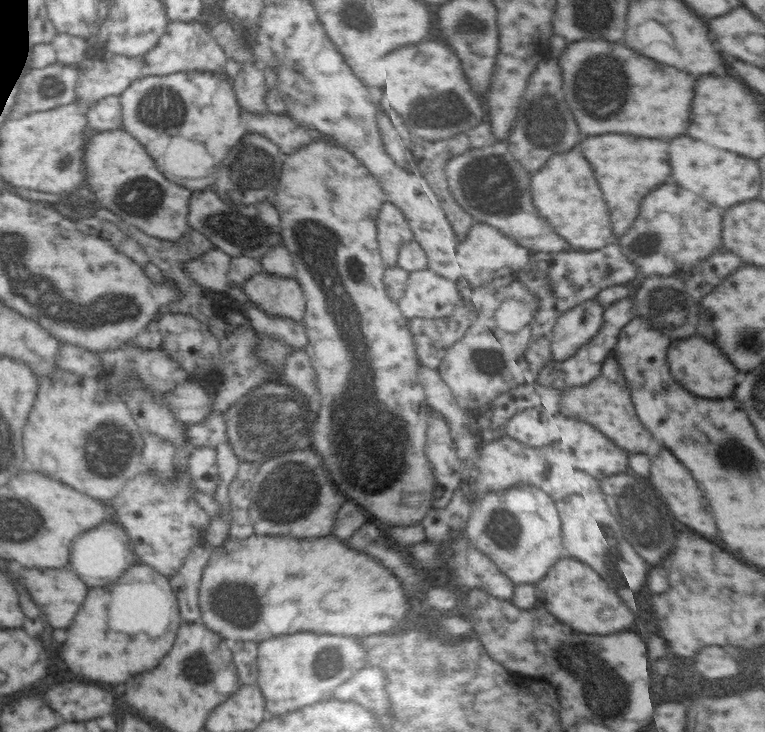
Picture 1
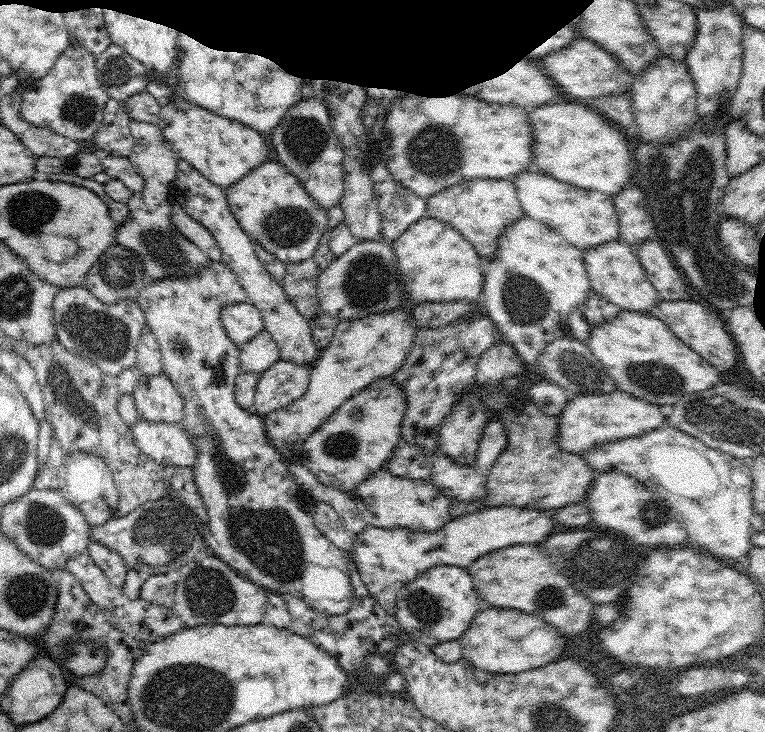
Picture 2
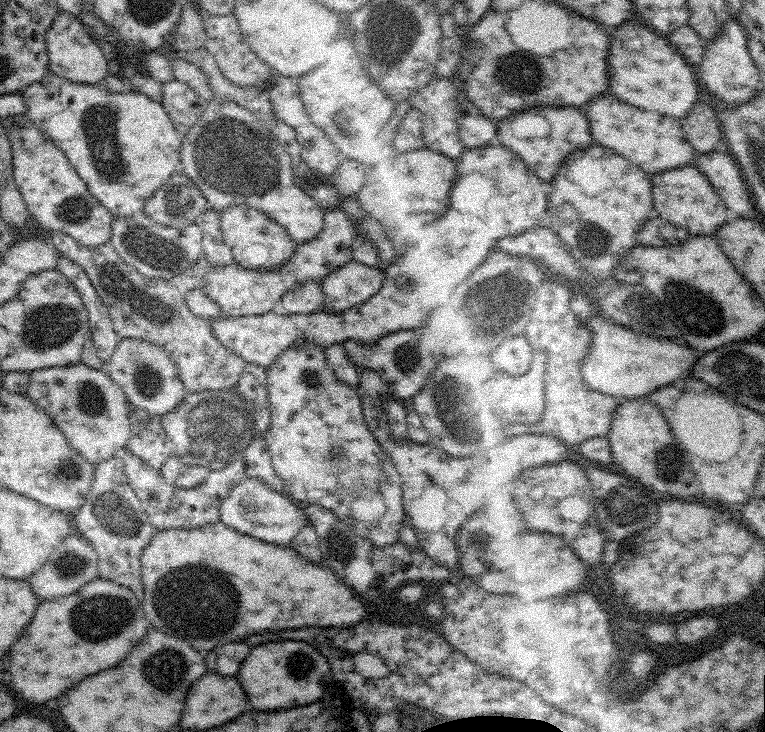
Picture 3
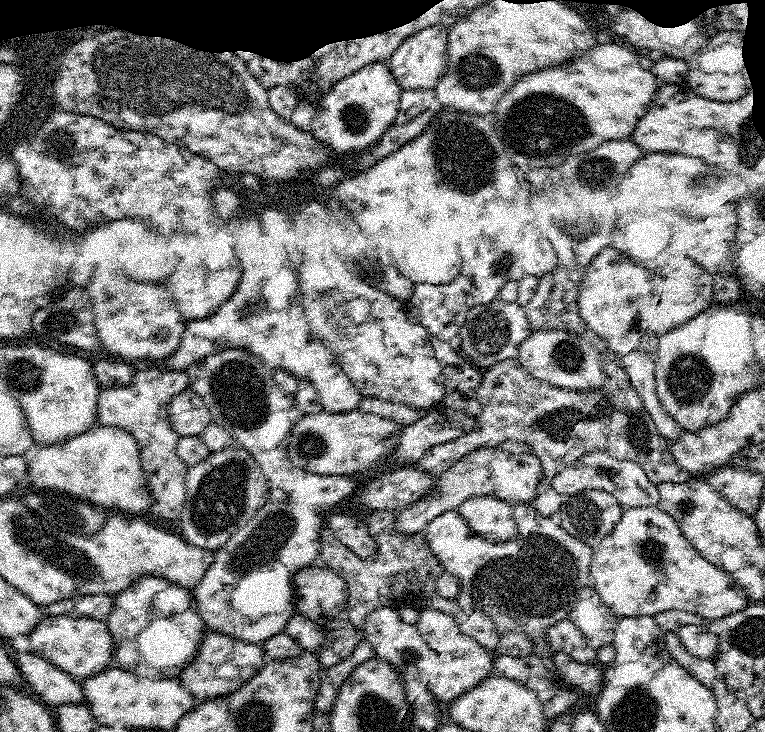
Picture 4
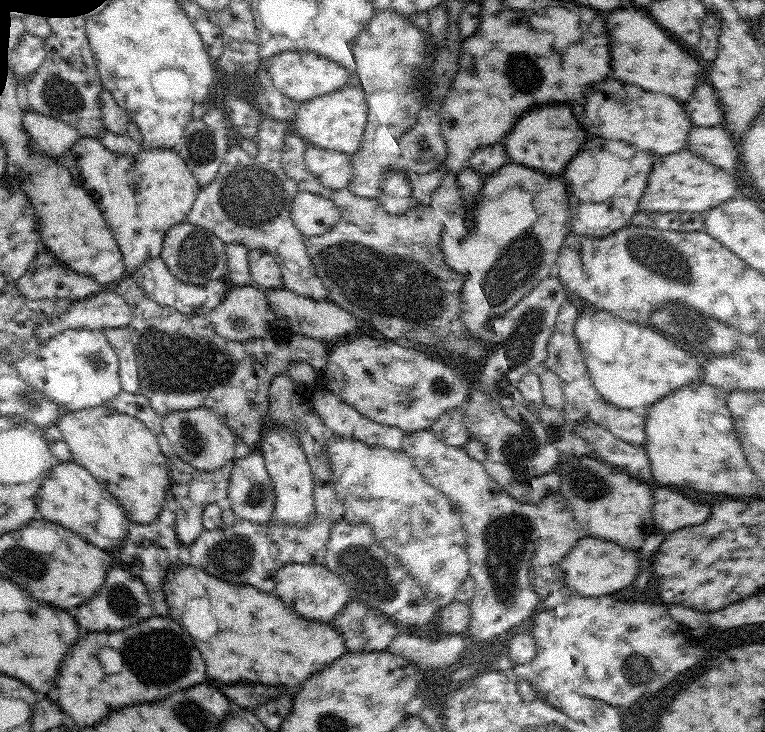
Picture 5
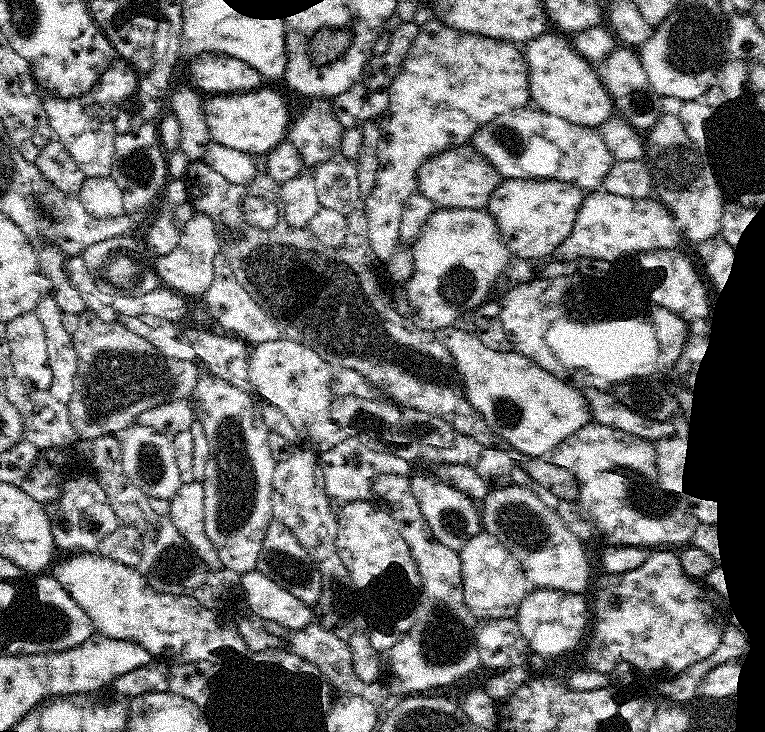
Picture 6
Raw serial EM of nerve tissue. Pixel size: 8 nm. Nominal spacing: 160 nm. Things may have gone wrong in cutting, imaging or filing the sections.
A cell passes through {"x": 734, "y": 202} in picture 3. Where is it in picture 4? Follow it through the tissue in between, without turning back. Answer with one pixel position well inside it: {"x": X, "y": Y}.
{"x": 49, "y": 684}

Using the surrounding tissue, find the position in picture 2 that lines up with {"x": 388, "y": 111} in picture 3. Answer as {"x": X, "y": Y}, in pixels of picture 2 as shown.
{"x": 317, "y": 225}

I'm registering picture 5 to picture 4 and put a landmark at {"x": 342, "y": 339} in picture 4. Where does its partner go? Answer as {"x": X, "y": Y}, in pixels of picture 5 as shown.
{"x": 414, "y": 495}

